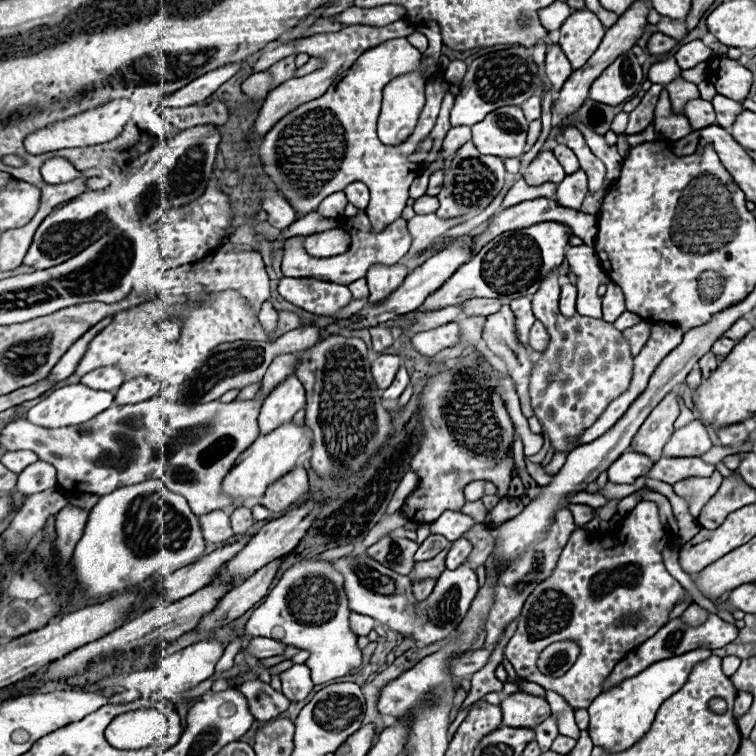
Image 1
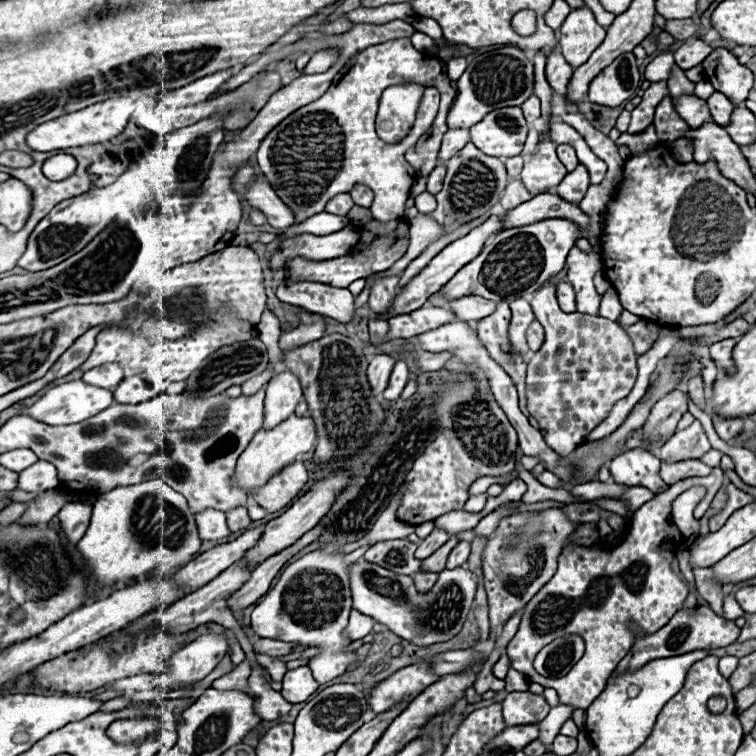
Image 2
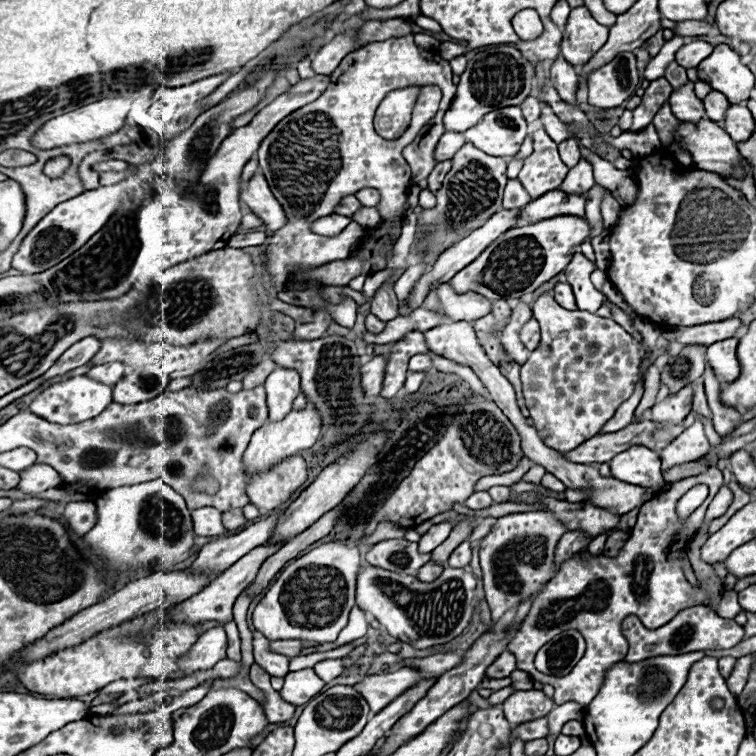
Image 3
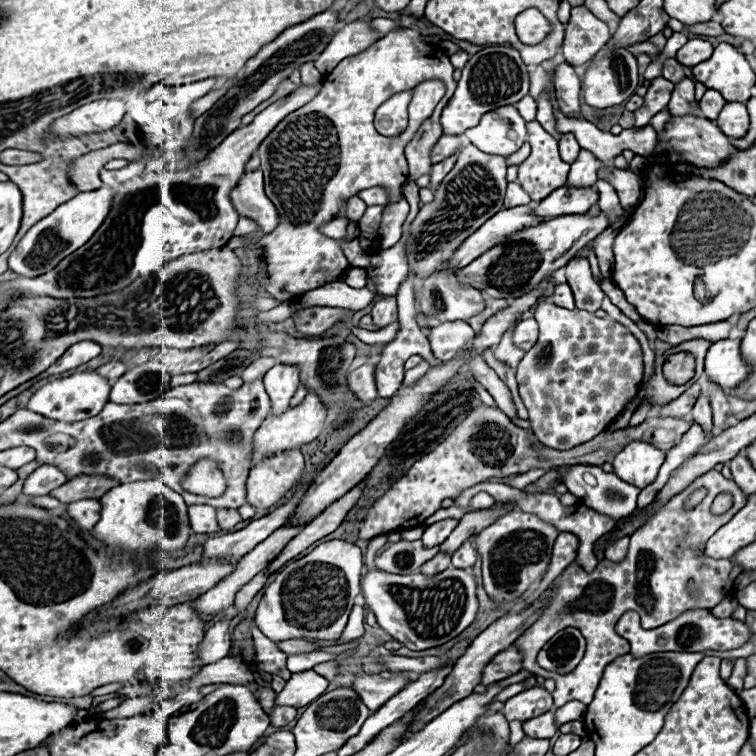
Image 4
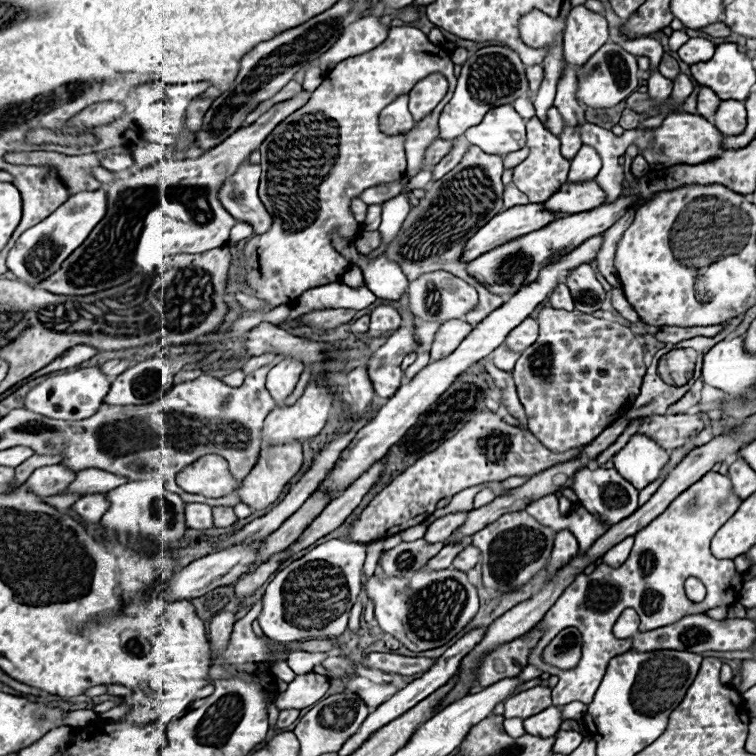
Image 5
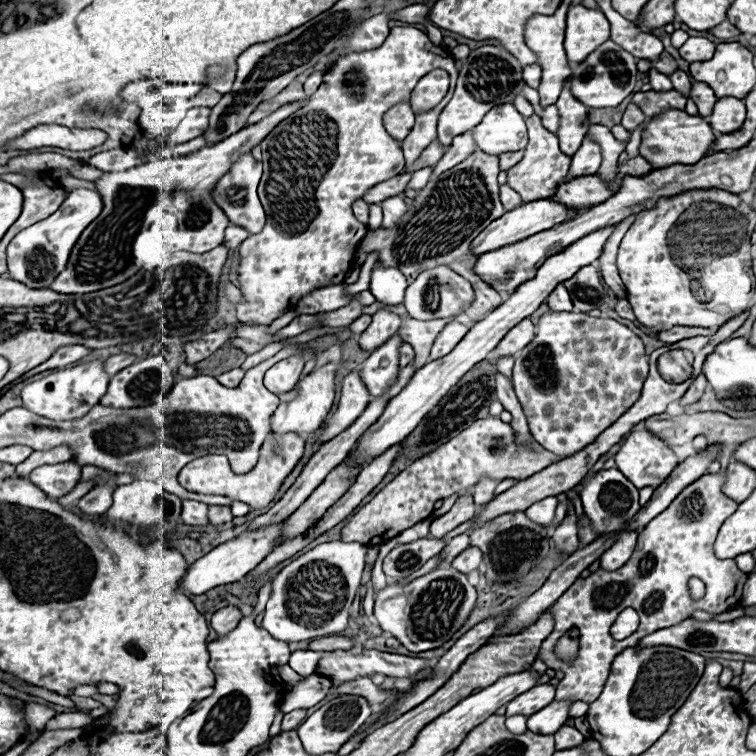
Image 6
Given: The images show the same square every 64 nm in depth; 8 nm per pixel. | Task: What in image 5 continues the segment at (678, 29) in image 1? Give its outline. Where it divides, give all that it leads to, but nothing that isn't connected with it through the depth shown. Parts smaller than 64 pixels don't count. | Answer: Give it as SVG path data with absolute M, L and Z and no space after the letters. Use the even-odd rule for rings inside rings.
M716 22L716 24L710 24L710 26L702 28L702 32L710 34L710 36L714 36L714 38L726 38L726 36L730 36L730 34L732 34L732 30L730 30L730 28L728 28L724 22Z

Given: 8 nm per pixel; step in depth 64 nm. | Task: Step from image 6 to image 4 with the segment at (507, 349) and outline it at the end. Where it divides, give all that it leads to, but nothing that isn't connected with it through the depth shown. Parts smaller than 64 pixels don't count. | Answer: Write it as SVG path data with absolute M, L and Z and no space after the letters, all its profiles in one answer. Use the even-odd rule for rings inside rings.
M526 318L522 322L516 324L514 328L514 334L512 334L512 340L518 348L522 350L530 350L534 346L534 342L538 340L538 324L534 318Z

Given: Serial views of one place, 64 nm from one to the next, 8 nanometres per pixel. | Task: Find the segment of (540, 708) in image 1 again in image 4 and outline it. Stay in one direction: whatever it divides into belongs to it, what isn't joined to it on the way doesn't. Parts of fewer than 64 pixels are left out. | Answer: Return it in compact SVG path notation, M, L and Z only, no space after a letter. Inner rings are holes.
M534 686L534 688L528 688L528 690L512 696L510 700L506 700L504 716L508 720L526 722L538 714L544 714L550 708L552 708L550 692L546 692L542 686Z

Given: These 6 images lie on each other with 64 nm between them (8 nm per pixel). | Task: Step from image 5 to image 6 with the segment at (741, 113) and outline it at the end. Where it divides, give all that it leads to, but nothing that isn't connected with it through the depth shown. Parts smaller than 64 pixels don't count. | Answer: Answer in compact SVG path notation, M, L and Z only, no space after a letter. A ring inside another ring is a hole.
M718 98L714 112L708 116L710 126L720 134L730 134L734 130L742 128L742 122L746 120L746 104L740 98Z

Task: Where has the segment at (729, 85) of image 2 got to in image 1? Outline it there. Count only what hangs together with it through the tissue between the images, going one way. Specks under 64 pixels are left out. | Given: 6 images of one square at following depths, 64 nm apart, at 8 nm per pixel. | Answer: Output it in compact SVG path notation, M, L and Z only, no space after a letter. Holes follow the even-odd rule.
M716 54L708 60L706 78L716 86L718 94L734 98L736 102L746 100L752 86L752 72L736 60L730 60L726 54Z

